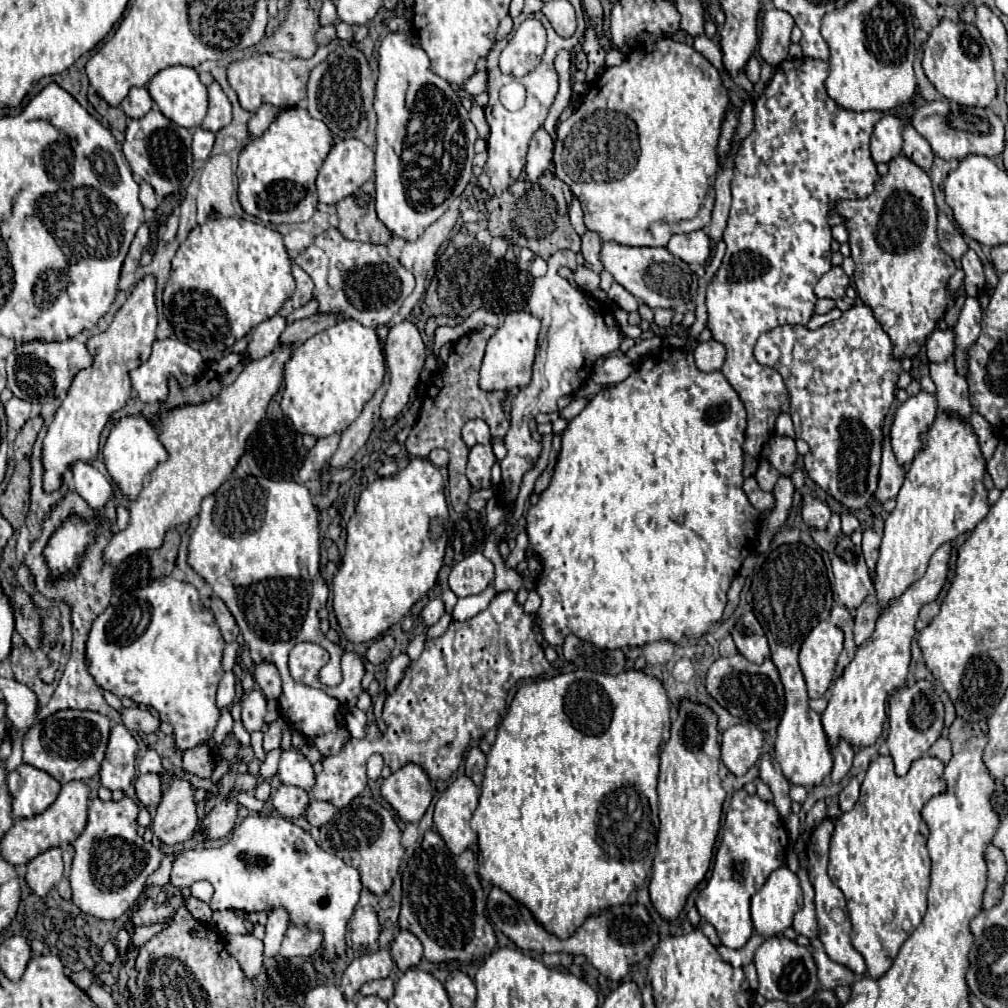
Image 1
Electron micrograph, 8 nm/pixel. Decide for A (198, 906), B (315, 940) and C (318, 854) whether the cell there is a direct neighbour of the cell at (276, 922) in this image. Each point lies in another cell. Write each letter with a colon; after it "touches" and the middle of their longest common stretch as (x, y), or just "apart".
A: apart
B: touches (283, 938)
C: touches (286, 910)

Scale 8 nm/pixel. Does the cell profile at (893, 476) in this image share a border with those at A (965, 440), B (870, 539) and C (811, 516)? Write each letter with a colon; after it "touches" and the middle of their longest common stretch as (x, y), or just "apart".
A: touches (902, 483)
B: apart
C: apart

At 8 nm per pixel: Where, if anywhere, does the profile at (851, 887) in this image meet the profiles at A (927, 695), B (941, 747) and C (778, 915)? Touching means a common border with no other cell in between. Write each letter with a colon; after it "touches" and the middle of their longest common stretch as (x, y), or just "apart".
A: touches (908, 769)
B: touches (937, 758)
C: apart

